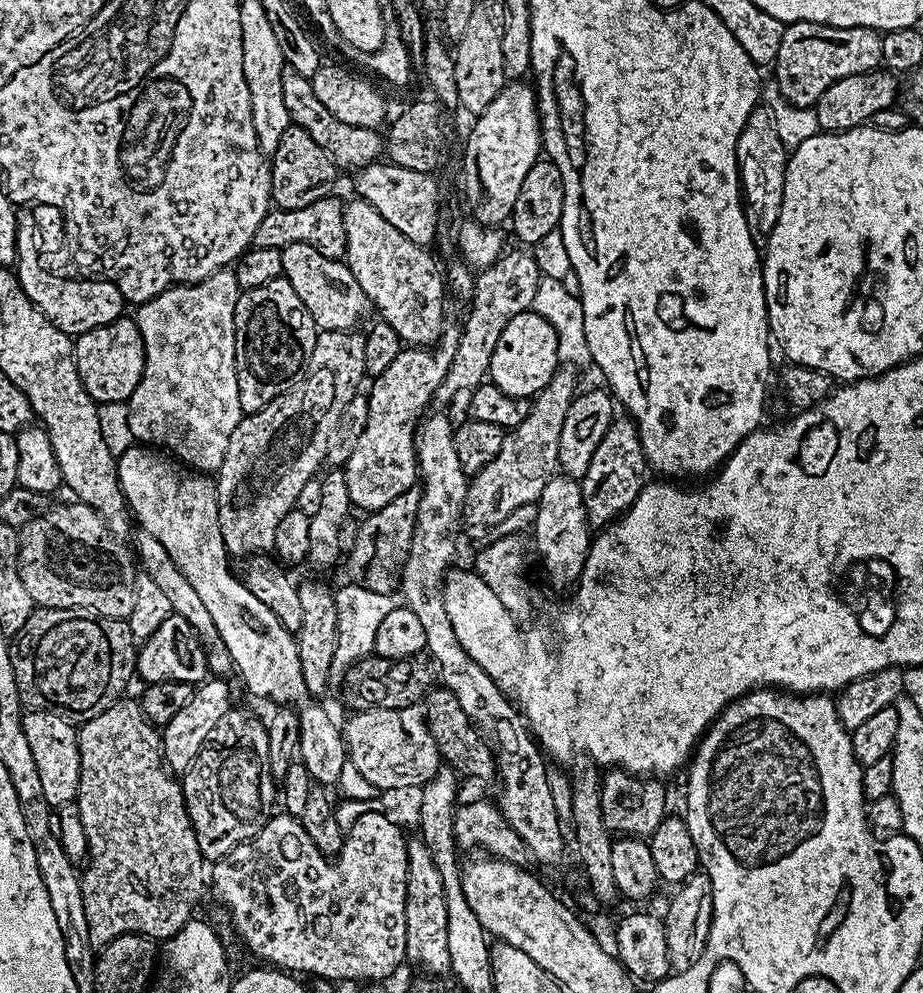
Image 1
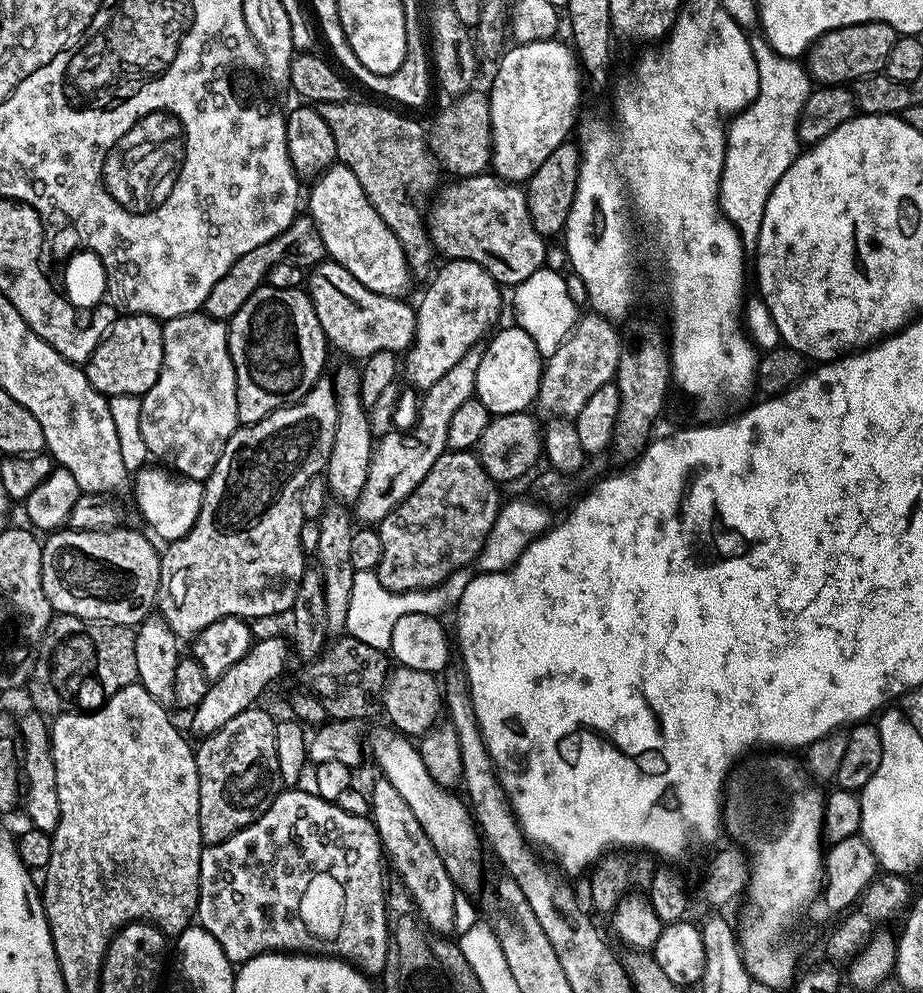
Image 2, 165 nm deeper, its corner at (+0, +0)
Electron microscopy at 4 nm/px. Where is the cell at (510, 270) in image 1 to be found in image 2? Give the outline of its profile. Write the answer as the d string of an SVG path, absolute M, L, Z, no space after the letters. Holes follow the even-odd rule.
M480 353L463 355L442 378L425 391L416 426L408 436L393 430L382 436L373 449L366 485L352 506L355 519L364 526L376 526L405 500L426 478L431 466L448 448L450 419L463 402L473 399L476 391Z

